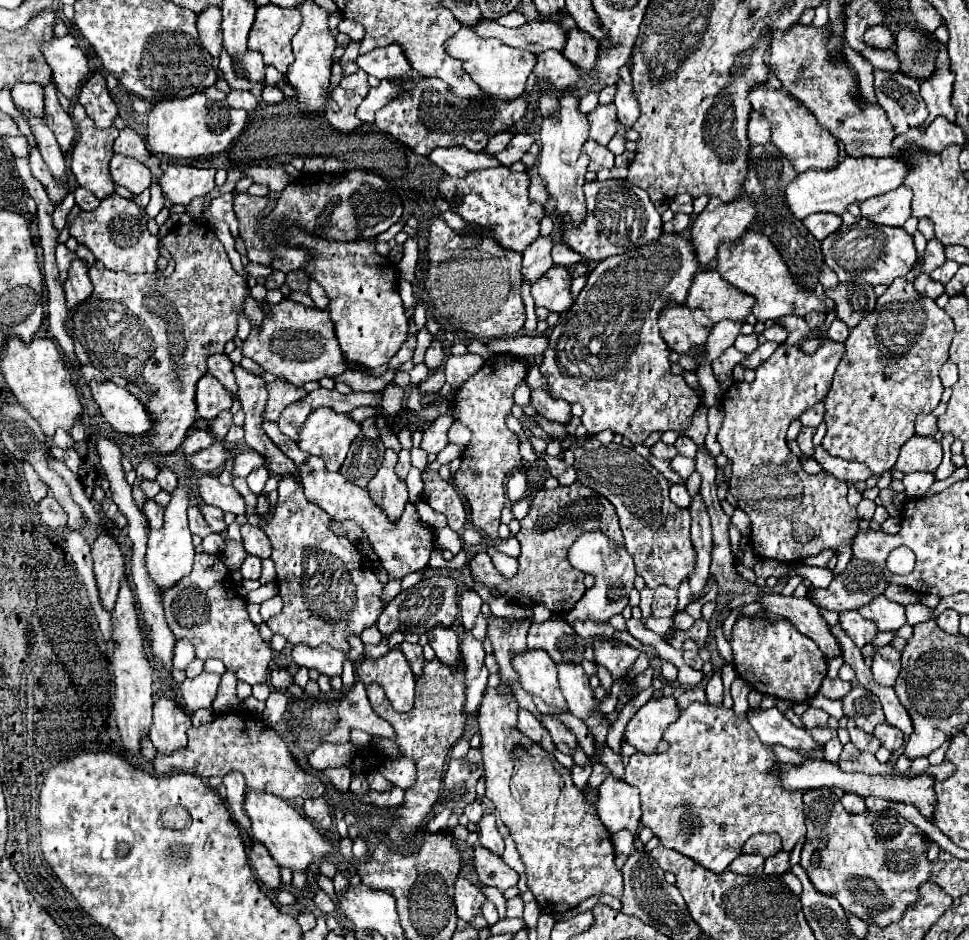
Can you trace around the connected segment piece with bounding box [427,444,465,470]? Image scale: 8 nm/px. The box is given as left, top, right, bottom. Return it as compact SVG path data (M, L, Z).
M449 444L439 456L437 456L437 460L433 462L433 464L429 464L427 468L429 470L437 470L439 466L443 466L443 464L447 464L447 462L451 462L453 458L461 458L461 452L465 450L465 446L457 446L457 444Z

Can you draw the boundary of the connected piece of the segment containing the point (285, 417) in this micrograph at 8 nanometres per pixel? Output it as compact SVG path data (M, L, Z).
M303 402L289 404L289 406L281 412L281 416L279 416L279 420L277 420L279 430L281 430L287 438L297 440L297 438L299 438L299 428L301 428L301 424L307 420L309 412L311 412L311 408L307 408L307 404L303 404Z

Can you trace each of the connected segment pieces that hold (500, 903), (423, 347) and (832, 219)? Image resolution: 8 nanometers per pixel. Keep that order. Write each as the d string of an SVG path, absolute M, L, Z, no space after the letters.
M485 886L483 888L483 892L485 892L485 896L497 906L497 910L499 910L499 916L501 918L505 918L505 898L503 898L503 894L501 894L501 890L497 890L495 887Z
M423 327L417 334L416 339L417 339L417 345L413 355L414 365L423 362L425 352L434 338L430 335L427 329Z
M811 214L803 220L803 224L807 226L807 230L817 238L817 240L825 240L829 234L833 234L839 226L841 226L841 216L835 214Z

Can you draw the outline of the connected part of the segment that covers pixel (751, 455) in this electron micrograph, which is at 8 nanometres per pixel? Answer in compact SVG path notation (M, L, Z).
M829 338L821 340L821 348L815 354L801 352L799 344L787 346L781 344L773 356L757 368L757 378L753 384L747 382L735 382L721 400L723 406L723 424L717 434L717 442L723 448L723 454L731 462L731 494L737 500L739 508L749 516L751 520L751 542L753 550L763 560L777 560L783 564L799 562L807 556L817 556L823 550L833 550L837 554L837 566L833 570L833 576L841 574L851 560L851 540L857 534L859 528L859 516L855 506L849 506L847 502L847 482L839 480L827 472L819 474L807 474L801 468L799 456L795 456L787 448L787 428L791 420L799 418L801 412L811 408L813 404L821 402L827 396L827 390L831 388L831 380L835 374L835 368L845 352L845 346L841 342L833 342Z

